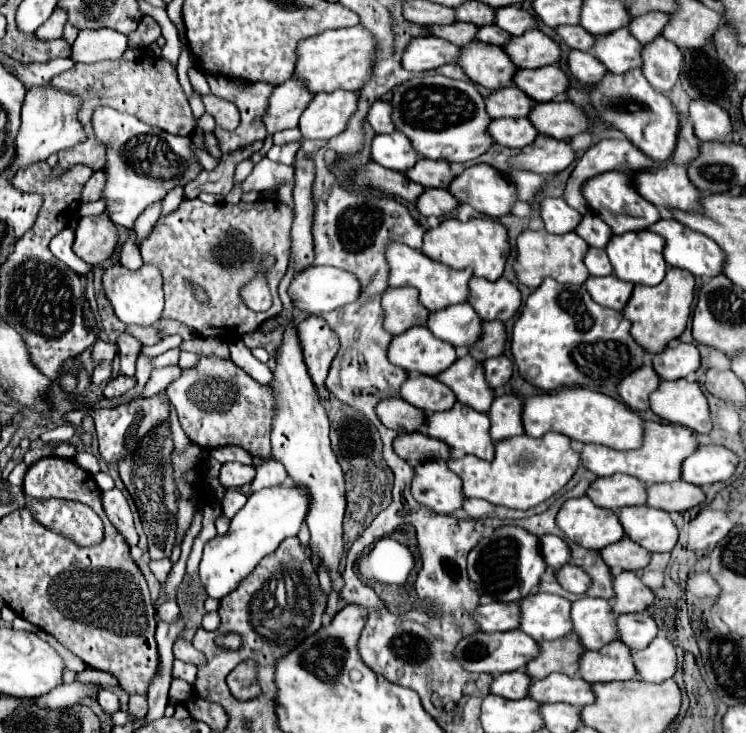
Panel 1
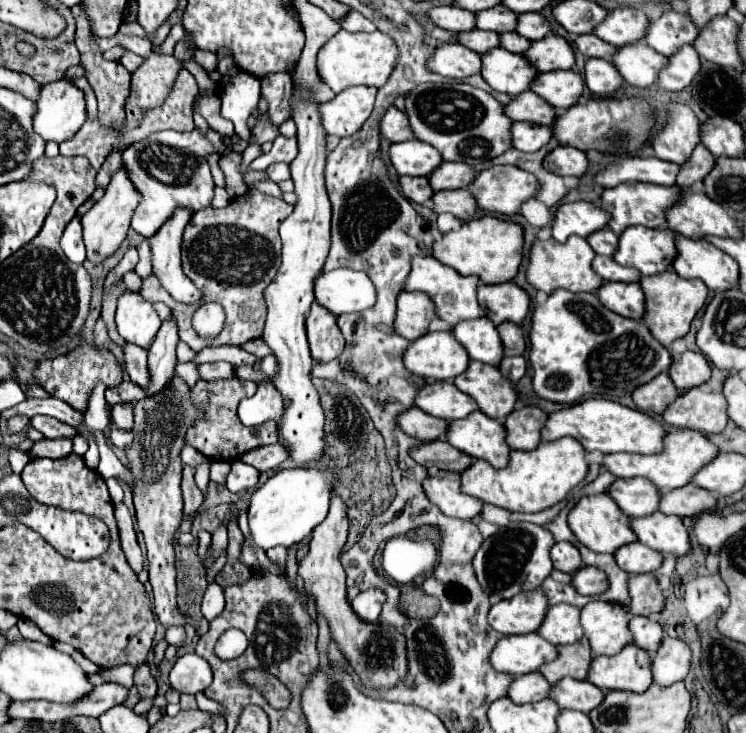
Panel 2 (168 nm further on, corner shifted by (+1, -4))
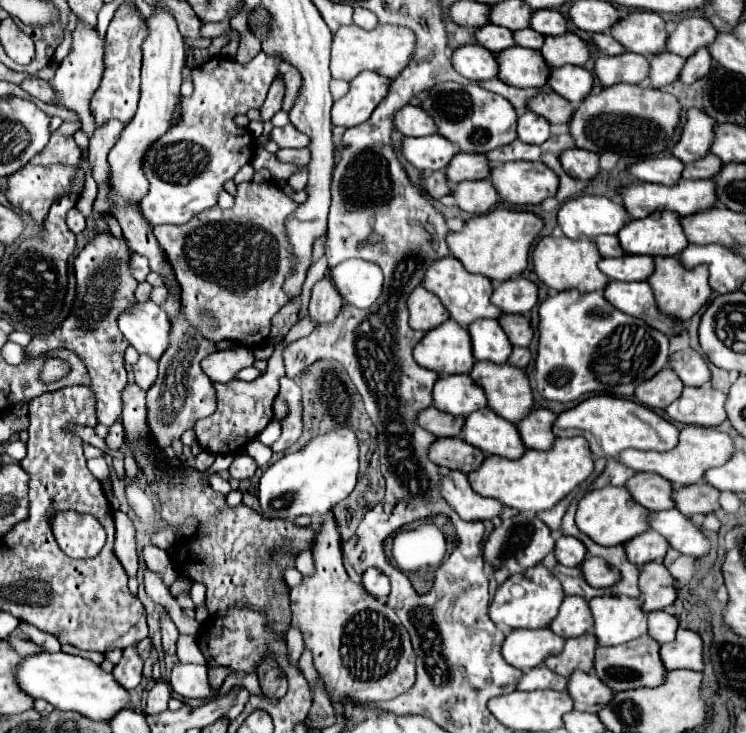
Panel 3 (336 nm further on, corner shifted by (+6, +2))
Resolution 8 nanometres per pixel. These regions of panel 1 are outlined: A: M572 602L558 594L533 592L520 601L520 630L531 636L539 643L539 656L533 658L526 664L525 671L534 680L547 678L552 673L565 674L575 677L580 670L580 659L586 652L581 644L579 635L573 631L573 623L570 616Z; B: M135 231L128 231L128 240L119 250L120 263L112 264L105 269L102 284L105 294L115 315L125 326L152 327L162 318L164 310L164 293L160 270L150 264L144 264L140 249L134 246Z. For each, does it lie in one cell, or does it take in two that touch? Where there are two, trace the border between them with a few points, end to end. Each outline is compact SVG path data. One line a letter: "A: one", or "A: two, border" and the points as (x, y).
A: two, border (572, 631), (556, 639), (543, 640), (539, 643)
B: two, border (120, 262), (131, 270), (138, 269), (143, 263)

